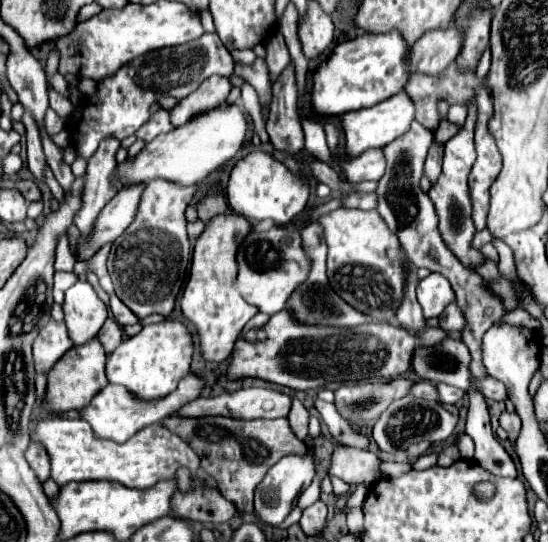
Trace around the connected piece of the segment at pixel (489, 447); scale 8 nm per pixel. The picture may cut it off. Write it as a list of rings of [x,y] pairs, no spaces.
[[[468,391],[468,421],[466,433],[472,437],[476,445],[474,459],[494,475],[500,477],[516,477],[516,465],[506,449],[498,443],[492,433],[490,419],[488,419],[488,405],[486,399],[478,391]]]

